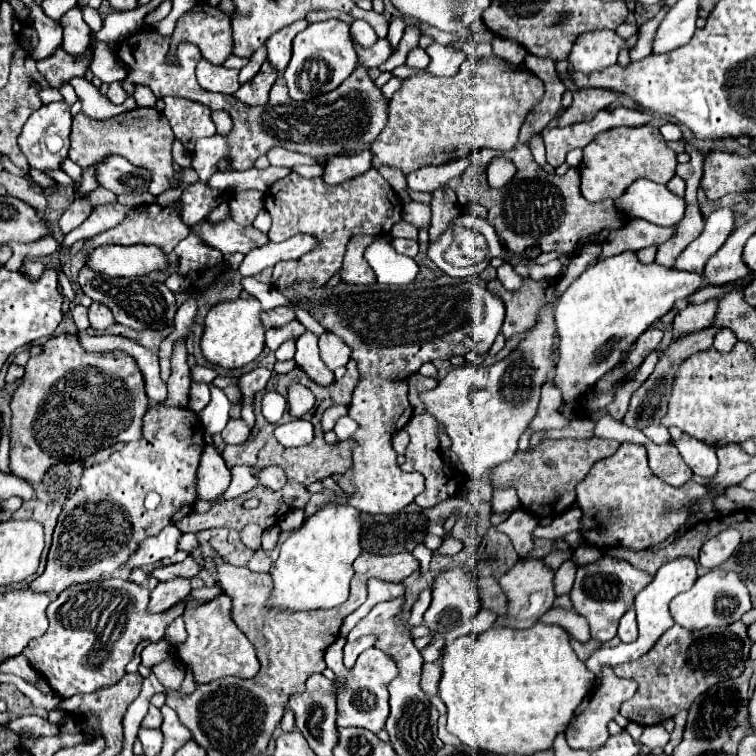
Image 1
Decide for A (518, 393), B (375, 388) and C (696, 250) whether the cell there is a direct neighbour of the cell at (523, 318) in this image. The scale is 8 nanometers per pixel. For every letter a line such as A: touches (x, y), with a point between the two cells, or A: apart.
A: touches (539, 318)
B: touches (503, 305)
C: apart

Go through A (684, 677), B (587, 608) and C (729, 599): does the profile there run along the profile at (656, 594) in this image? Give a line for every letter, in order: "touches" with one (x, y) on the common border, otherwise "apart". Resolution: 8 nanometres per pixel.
A: touches (647, 652)
B: touches (641, 589)
C: touches (678, 595)

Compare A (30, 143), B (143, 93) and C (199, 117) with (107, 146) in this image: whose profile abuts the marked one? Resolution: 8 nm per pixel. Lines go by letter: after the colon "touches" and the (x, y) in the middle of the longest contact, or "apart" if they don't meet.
A: touches (69, 138)
B: touches (146, 107)
C: touches (170, 124)

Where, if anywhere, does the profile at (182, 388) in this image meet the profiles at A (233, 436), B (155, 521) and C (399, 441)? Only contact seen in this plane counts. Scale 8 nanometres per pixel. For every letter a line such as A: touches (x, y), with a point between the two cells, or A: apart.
A: apart
B: touches (173, 407)
C: apart

